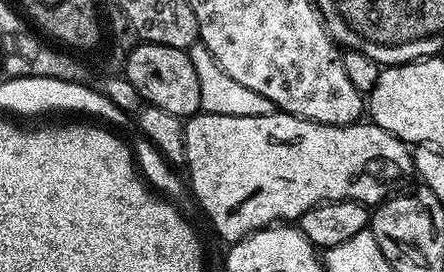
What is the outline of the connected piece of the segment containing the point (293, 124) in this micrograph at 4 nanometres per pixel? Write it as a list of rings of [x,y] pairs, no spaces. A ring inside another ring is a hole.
[[[274,111],[270,115],[258,115],[257,117],[243,117],[242,115],[214,115],[213,113],[199,112],[194,117],[184,121],[184,160],[188,165],[187,184],[190,193],[196,196],[198,204],[204,208],[210,224],[216,228],[220,237],[225,237],[228,243],[241,241],[256,233],[259,229],[266,229],[277,223],[295,222],[303,213],[310,211],[316,205],[327,205],[329,201],[361,201],[363,205],[375,207],[387,201],[388,198],[403,193],[413,184],[416,177],[416,168],[412,162],[412,149],[405,142],[398,140],[390,131],[371,123],[357,123],[354,125],[327,125],[317,121],[307,121],[301,117],[295,117],[289,113]]]

